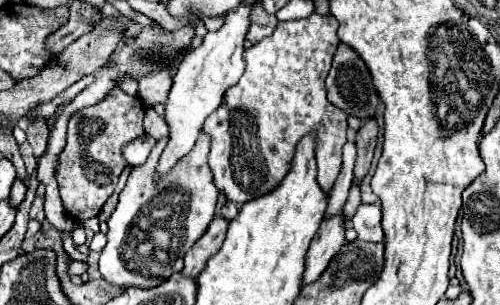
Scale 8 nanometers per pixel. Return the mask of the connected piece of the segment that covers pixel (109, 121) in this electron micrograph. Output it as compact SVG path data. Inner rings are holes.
M114 89L100 103L72 115L68 123L66 147L60 153L60 171L56 173L56 179L60 179L58 185L64 209L72 215L72 219L86 221L100 213L126 167L126 159L122 155L124 145L144 135L142 119L144 103L138 97L130 97L122 89Z

